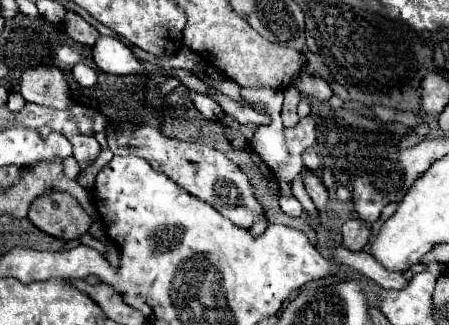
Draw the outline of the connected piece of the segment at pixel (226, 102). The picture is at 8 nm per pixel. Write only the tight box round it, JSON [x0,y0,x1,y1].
[213,92,261,126]

